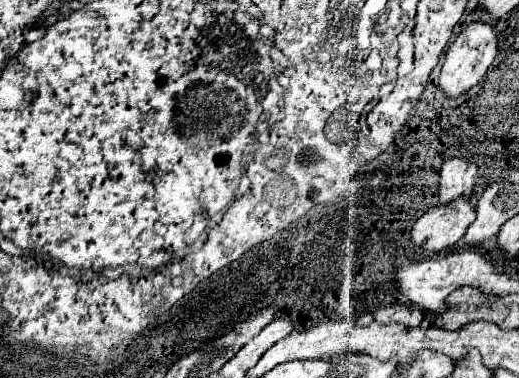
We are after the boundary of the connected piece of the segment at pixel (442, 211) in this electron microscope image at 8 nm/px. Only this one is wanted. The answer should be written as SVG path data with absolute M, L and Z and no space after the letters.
M459 197L447 205L437 205L423 213L411 229L411 241L431 251L445 249L455 245L473 221L475 207L471 199Z

